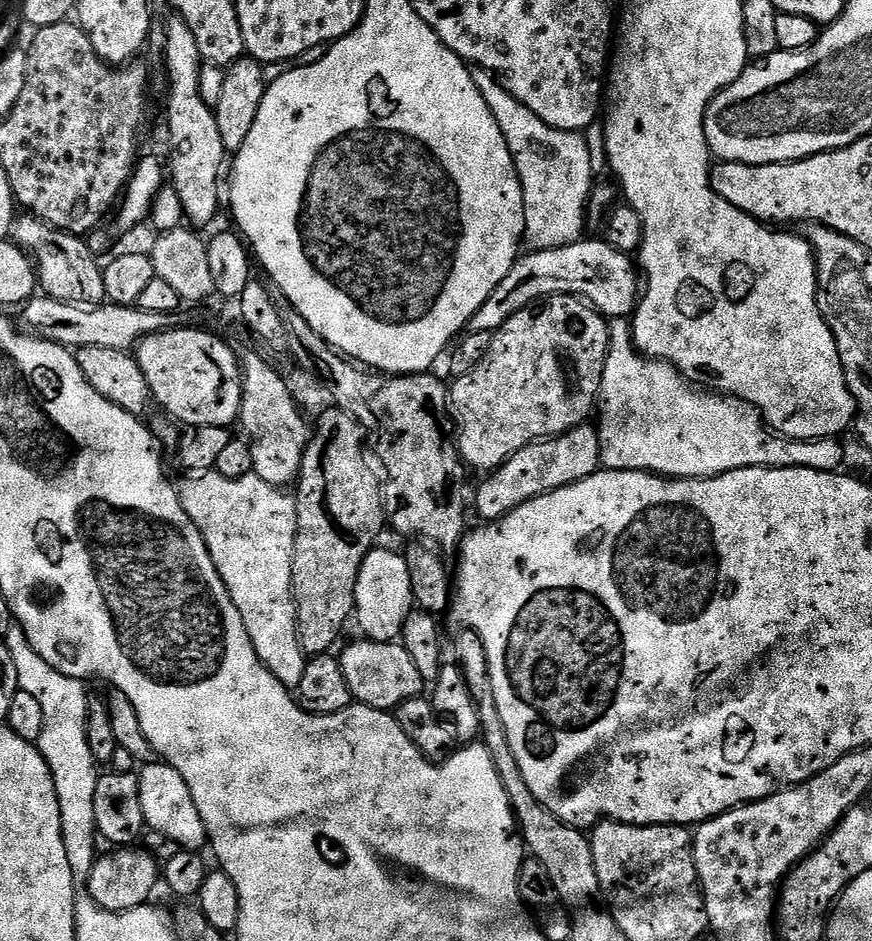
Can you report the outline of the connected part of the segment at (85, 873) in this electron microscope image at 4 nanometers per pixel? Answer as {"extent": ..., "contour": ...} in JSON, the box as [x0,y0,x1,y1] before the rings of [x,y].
{"extent":[6,626,101,886],"contour":[[[13,626],[6,634],[6,643],[10,650],[10,658],[14,658],[14,666],[18,666],[18,682],[20,690],[34,693],[42,704],[45,714],[45,725],[38,741],[40,753],[46,758],[50,772],[54,778],[56,793],[60,802],[62,818],[62,834],[66,842],[66,858],[70,858],[72,877],[77,886],[87,885],[96,865],[98,851],[98,833],[95,822],[95,790],[101,773],[94,754],[90,752],[88,741],[88,701],[85,681],[75,680],[50,666],[30,646],[19,626]]]}

